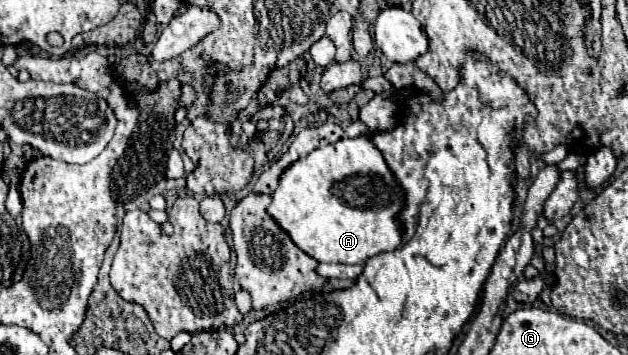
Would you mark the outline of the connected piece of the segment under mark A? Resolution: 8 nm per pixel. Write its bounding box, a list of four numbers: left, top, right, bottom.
[269,135,405,263]

